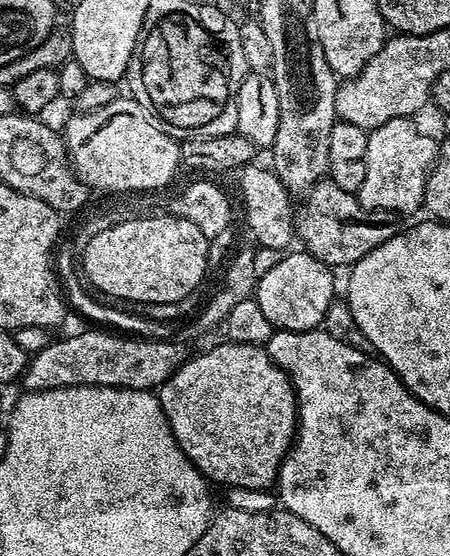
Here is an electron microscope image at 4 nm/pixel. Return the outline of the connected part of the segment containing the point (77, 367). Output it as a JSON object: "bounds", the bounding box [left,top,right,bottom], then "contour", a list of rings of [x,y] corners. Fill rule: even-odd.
{"bounds":[22,328,188,391],"contour":[[[102,328],[84,330],[53,340],[45,350],[29,359],[22,377],[27,391],[69,388],[72,385],[102,385],[104,388],[128,388],[153,391],[176,373],[188,358],[185,346],[173,339],[145,339],[125,336]]]}

